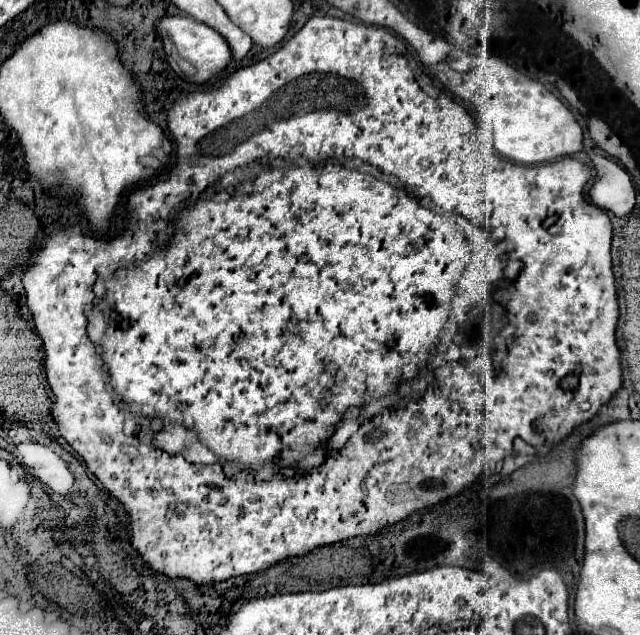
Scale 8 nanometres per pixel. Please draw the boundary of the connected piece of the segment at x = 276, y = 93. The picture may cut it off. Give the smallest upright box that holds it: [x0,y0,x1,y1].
[23,16,623,584]

